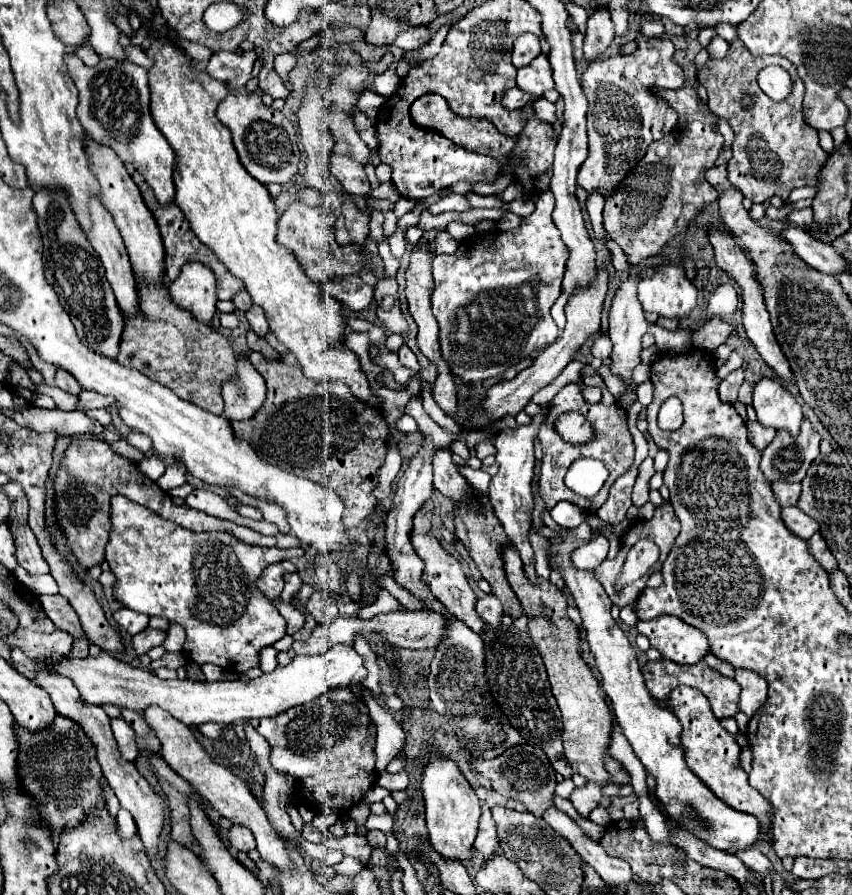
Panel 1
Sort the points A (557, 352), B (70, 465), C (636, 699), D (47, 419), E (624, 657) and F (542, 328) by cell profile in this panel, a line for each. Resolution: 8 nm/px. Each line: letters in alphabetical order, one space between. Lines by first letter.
A
B
C E
D
F

